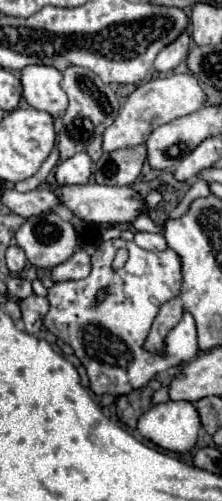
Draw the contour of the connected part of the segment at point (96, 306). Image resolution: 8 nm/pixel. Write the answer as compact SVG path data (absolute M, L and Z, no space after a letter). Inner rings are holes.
M115 238L101 242L91 262L93 270L85 280L57 282L49 288L47 298L51 308L43 318L43 326L75 350L75 356L89 374L89 388L95 394L129 394L145 386L159 372L197 356L197 328L191 314L183 314L181 322L167 332L163 352L145 350L145 338L159 308L181 290L181 260L171 248L147 252L135 242ZM119 248L129 250L129 260L121 270L113 272L111 262ZM101 288L107 288L107 298L97 302L97 290Z

